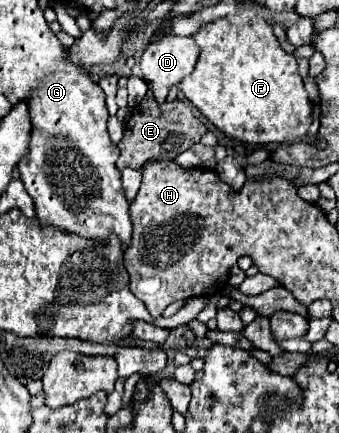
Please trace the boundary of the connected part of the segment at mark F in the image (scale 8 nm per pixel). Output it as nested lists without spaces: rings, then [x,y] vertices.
[[[224,16],[224,20],[216,20],[216,24],[206,24],[194,34],[194,40],[202,52],[194,72],[184,78],[178,88],[220,132],[246,144],[300,142],[306,136],[312,124],[312,102],[298,74],[298,62],[292,54],[282,50],[264,20],[252,20],[252,16]]]

